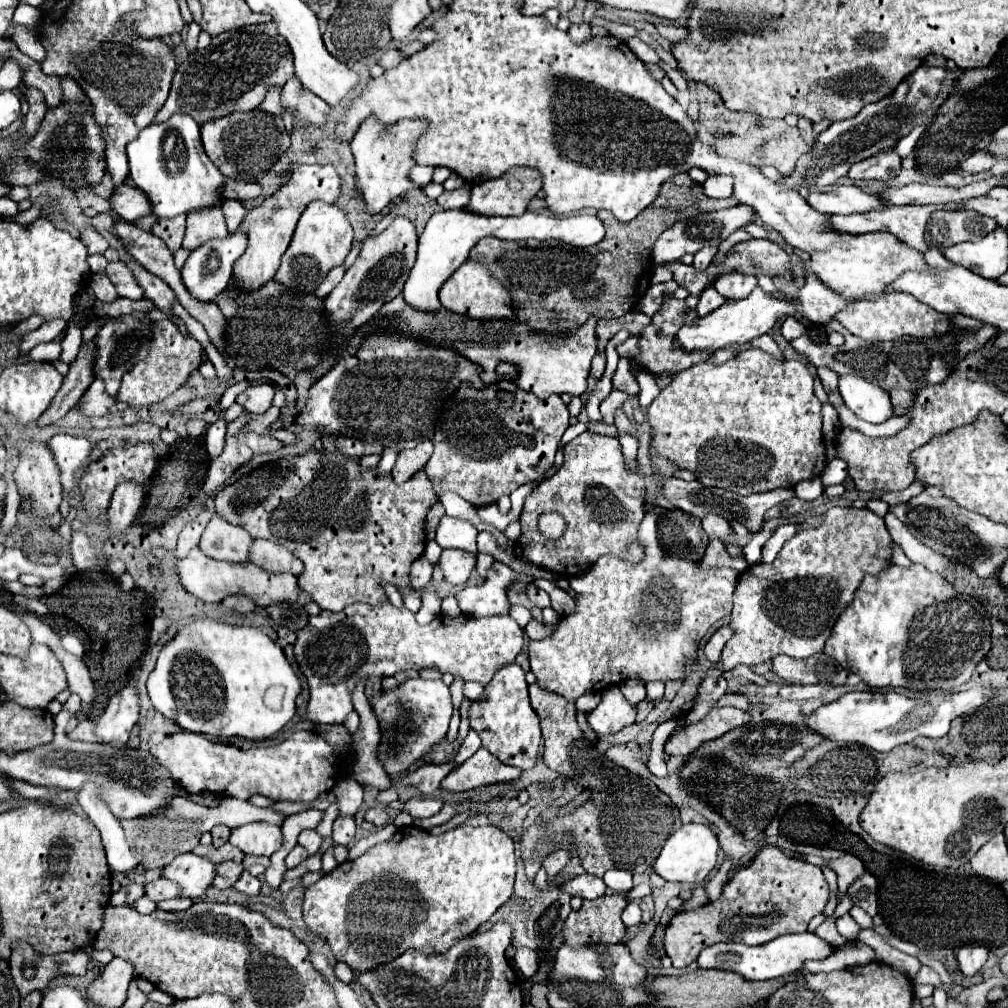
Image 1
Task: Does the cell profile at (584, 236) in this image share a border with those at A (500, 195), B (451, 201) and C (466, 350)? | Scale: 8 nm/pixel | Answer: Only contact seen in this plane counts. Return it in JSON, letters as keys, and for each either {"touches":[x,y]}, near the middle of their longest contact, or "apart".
{"A":{"touches":[493,215]},"B":{"touches":[453,208]},"C":{"touches":[424,311]}}

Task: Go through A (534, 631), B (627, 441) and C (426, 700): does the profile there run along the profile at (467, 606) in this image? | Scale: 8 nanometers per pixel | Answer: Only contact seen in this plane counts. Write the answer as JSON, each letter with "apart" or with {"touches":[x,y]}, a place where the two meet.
{"A":"apart","B":"apart","C":"apart"}

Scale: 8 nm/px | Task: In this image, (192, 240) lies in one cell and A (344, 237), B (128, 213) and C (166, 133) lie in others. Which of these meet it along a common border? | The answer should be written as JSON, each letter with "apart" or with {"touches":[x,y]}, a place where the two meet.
{"A":"apart","B":"apart","C":{"touches":[203,208]}}

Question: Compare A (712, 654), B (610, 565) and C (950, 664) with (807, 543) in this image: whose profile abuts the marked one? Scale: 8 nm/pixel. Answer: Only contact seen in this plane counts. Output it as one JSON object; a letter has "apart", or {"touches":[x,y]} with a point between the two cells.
{"A":{"touches":[727,642]},"B":{"touches":[733,593]},"C":{"touches":[852,601]}}

